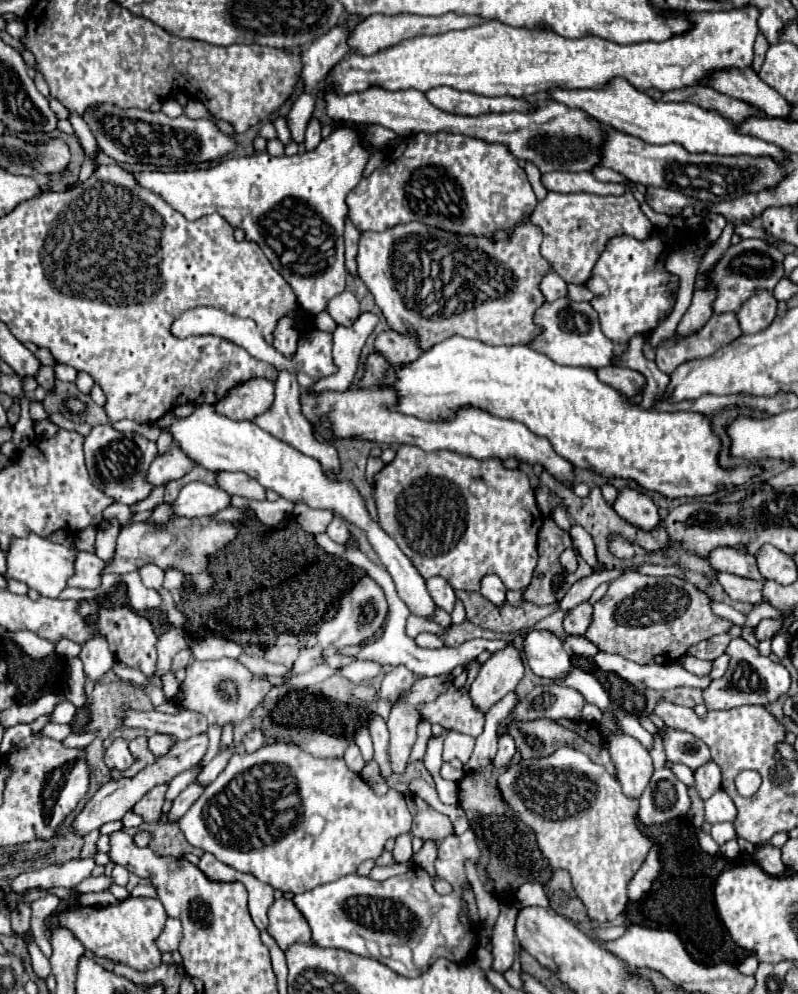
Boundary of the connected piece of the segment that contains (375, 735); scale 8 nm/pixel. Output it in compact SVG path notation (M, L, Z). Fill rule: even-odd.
M370 713L368 715L368 729L370 729L372 741L374 741L374 759L378 761L382 775L388 777L392 773L392 769L390 769L388 753L386 753L386 749L388 749L388 729L386 729L386 723L384 723L384 719L378 713Z

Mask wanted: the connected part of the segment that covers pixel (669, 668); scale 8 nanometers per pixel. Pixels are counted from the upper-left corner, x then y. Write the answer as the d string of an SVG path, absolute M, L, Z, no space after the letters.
M598 653L594 657L594 661L602 671L614 671L630 683L642 683L650 689L656 689L656 691L664 693L664 691L668 691L672 687L680 687L680 685L704 689L712 679L724 675L724 671L728 667L728 661L730 661L730 655L728 653L720 655L714 661L712 673L708 677L696 677L696 675L688 673L686 669L682 669L676 663L670 663L670 665L630 663L628 659L622 659L622 655L614 655L614 653Z

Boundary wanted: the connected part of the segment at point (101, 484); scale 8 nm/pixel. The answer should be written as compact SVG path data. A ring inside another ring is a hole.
M98 425L92 427L90 435L84 437L84 457L94 487L104 491L118 503L136 505L144 501L154 489L154 485L146 479L146 471L150 469L150 463L154 463L154 459L158 457L158 449L146 437L126 435L112 425Z

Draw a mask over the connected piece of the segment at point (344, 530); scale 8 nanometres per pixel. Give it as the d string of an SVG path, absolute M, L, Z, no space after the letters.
M334 517L334 519L332 519L332 523L328 525L326 533L328 533L328 537L330 537L332 541L336 541L336 543L346 543L346 541L350 539L348 523L346 523L344 519L340 519L340 517Z

